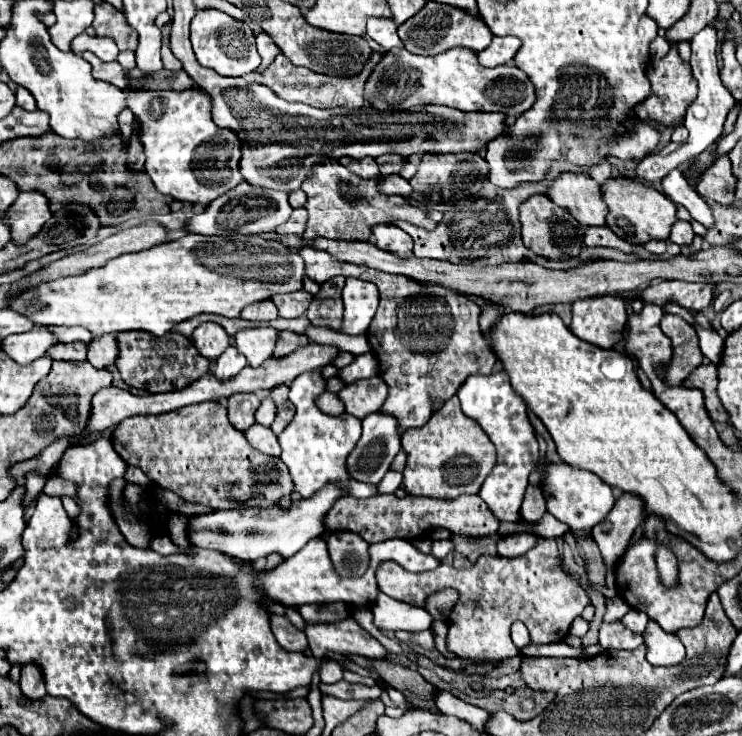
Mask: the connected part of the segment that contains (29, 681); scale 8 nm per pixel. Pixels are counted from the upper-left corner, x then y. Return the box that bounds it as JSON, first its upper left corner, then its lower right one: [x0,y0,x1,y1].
[21,669,47,701]

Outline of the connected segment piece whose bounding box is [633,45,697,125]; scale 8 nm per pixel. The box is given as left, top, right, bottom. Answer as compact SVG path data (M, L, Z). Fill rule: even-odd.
M671 45L671 51L667 57L653 61L647 69L647 79L651 81L651 95L641 101L639 105L635 105L635 115L641 119L657 119L663 125L673 125L677 121L681 121L685 117L685 109L693 103L693 99L697 97L697 81L691 73L691 65L687 61L681 59L677 45Z

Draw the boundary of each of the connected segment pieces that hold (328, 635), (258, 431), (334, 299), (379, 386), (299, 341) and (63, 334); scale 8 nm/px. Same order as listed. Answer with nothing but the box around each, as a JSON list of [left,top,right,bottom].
[[305,617,389,661],[245,423,281,457],[307,277,343,331],[339,377,387,419],[275,331,309,357],[47,327,93,343]]

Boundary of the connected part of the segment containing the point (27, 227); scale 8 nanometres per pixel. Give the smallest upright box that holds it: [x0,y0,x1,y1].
[5,191,49,245]

